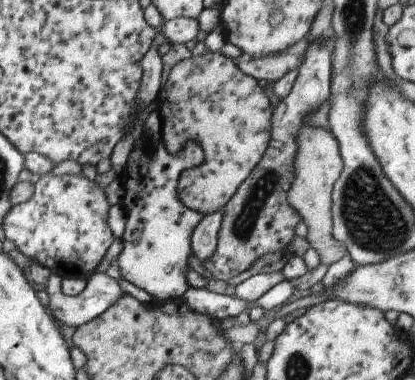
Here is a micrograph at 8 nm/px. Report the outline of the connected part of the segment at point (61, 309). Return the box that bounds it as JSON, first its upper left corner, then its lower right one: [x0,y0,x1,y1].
[46,272,125,331]

